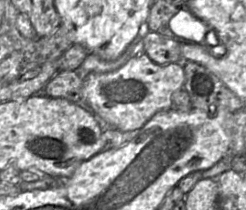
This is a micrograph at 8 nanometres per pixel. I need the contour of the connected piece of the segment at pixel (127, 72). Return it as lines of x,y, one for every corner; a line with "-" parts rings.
141,53
117,70
88,74
83,79
82,103
107,126
121,132
138,131
156,113
173,107
173,95
183,89
184,82
183,62
158,65

